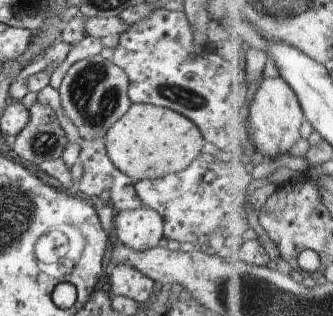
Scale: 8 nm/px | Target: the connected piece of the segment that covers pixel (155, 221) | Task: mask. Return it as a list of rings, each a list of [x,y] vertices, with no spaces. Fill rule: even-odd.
[[[150,207],[116,213],[113,224],[116,240],[134,250],[150,250],[162,240],[163,218]]]

